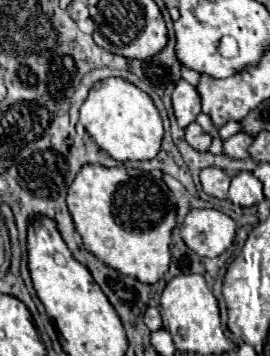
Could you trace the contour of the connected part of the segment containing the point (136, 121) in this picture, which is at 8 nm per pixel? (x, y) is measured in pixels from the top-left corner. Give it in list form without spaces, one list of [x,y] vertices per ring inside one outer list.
[[[106,78],[96,82],[80,108],[80,122],[96,144],[118,162],[154,158],[164,134],[162,118],[152,98],[124,78]]]

